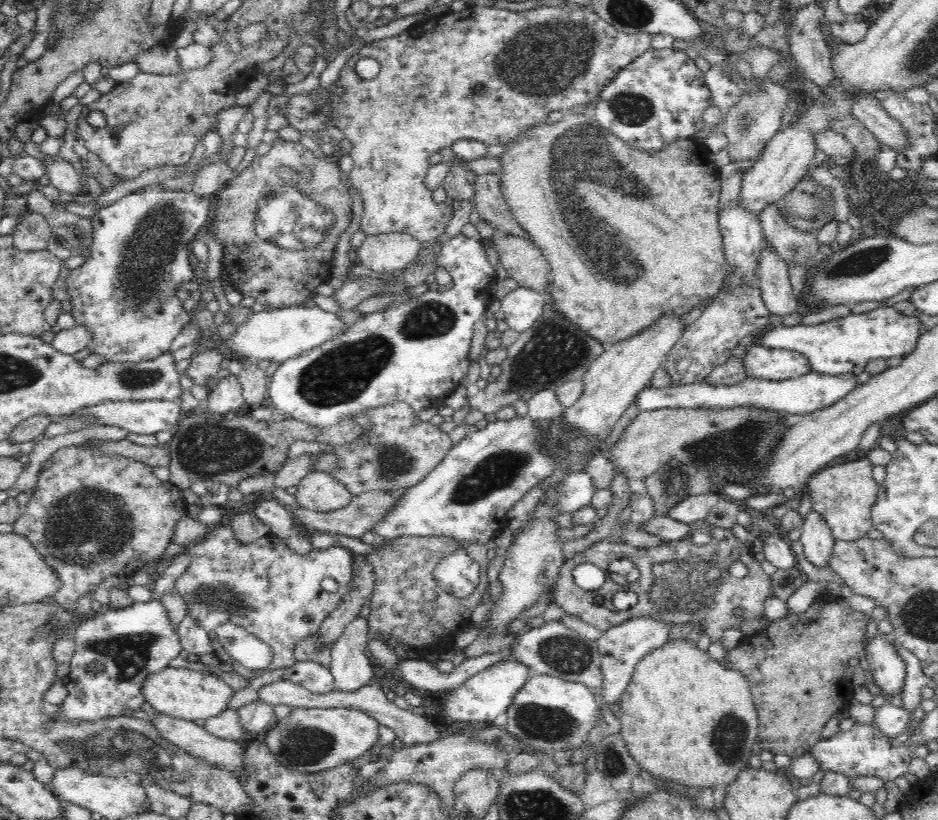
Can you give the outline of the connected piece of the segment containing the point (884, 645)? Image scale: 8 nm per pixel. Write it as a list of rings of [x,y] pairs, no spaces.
[[[878,631],[872,640],[866,639],[865,658],[870,664],[869,677],[871,678],[871,682],[873,685],[878,686],[884,695],[886,695],[886,701],[889,703],[892,696],[902,695],[902,690],[904,690],[905,686],[907,667],[894,647],[892,635],[884,635],[882,632]]]

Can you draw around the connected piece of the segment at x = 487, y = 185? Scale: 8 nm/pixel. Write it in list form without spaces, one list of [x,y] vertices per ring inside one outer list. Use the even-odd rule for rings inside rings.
[[[496,174],[478,175],[474,189],[476,192],[472,200],[476,203],[475,219],[486,221],[501,234],[524,237],[532,241],[531,236],[518,225],[508,203],[502,197],[500,176]]]

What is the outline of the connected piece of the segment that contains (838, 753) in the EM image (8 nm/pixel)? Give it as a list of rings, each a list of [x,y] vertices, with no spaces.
[[[856,723],[850,730],[846,732],[840,731],[829,739],[820,739],[812,748],[810,748],[809,756],[820,765],[820,771],[838,772],[849,777],[857,775],[862,776],[878,776],[882,780],[893,781],[909,772],[910,764],[914,750],[910,749],[907,744],[890,743],[890,738],[878,727],[872,725]]]

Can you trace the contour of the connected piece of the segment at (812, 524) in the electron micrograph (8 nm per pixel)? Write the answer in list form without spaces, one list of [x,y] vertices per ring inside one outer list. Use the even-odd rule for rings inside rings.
[[[812,509],[803,520],[801,527],[802,533],[799,540],[803,544],[807,560],[816,566],[828,566],[836,542],[828,528],[828,523],[820,517],[820,513]]]

